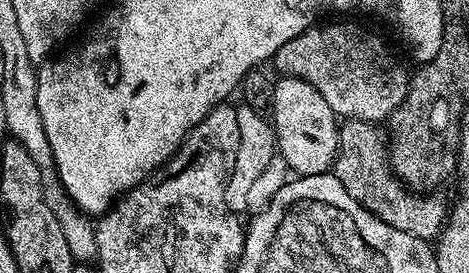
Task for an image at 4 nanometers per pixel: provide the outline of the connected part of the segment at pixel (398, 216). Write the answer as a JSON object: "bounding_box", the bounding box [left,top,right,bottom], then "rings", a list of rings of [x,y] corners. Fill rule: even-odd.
{"bounding_box":[331,119,450,241],"rings":[[[346,119],[339,127],[339,145],[337,159],[331,168],[332,174],[379,221],[391,225],[395,229],[403,229],[403,233],[411,233],[411,237],[419,237],[426,241],[436,240],[445,226],[450,204],[445,203],[441,193],[418,193],[410,191],[397,178],[389,165],[389,149],[387,135],[376,123]]]}

